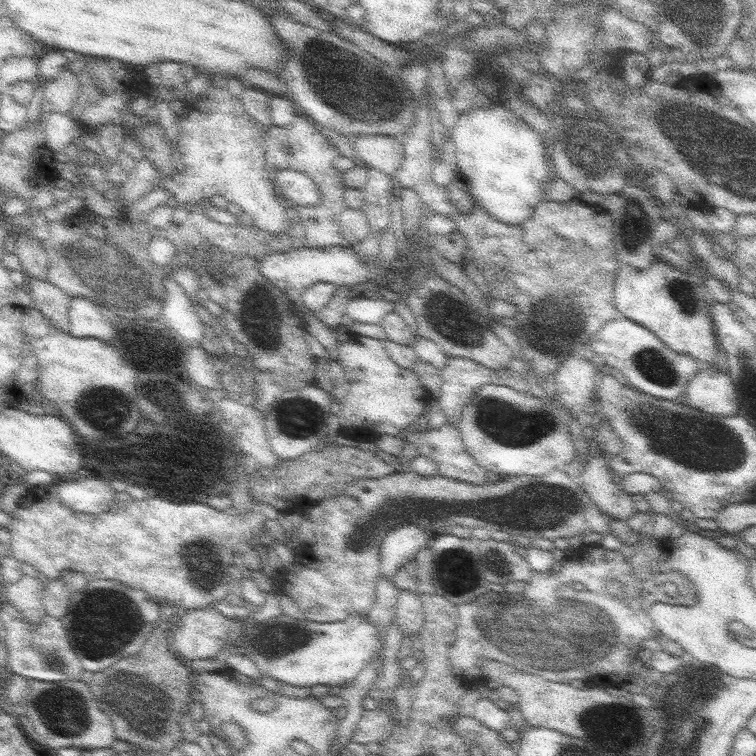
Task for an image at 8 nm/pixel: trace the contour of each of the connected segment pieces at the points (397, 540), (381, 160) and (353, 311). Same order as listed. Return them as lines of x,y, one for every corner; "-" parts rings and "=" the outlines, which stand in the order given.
403,524
391,530
379,546
381,548
379,552
381,576
387,580
393,580
397,570
403,568
405,562
415,560
419,550
429,544
431,544
431,536
415,524
=
365,134
355,136
353,140
355,154
367,164
369,170
377,170
381,174
389,174
395,180
403,160
405,148
399,136
381,136
381,134
=
355,296
355,298
349,298
345,310
347,310
347,316
353,318
355,324
363,322
363,324
381,326
385,316
395,310
395,304
387,302
387,300
373,300
373,298
365,298
365,296

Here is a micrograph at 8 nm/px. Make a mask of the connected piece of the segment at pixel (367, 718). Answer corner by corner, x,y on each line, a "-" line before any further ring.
375,708
375,710
365,710
361,720
357,722
357,728
353,732
353,742
367,746
369,742
375,744
383,744
383,740
389,736
389,732
393,730
395,720
393,714
389,714
387,710

